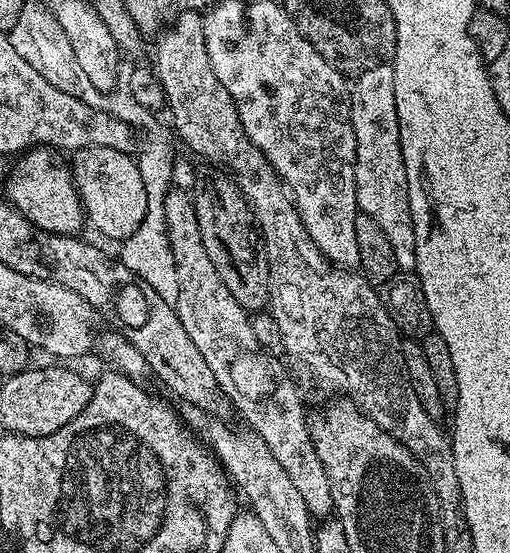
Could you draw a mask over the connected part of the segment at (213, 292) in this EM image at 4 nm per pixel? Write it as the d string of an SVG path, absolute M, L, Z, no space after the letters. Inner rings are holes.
M176 190L168 192L165 219L180 282L180 293L174 307L181 324L205 356L210 370L213 370L219 392L247 419L246 427L263 439L273 458L281 462L281 470L289 474L293 487L305 501L307 511L315 518L330 517L335 503L329 474L325 474L325 466L321 466L321 458L317 458L309 412L303 409L303 400L299 397L294 378L287 373L280 357L271 356L257 342L249 314L239 305L237 298L225 290L225 282L221 282L221 274L217 274L205 250L205 242L201 242L201 226L197 226L194 199L188 193L186 196Z

